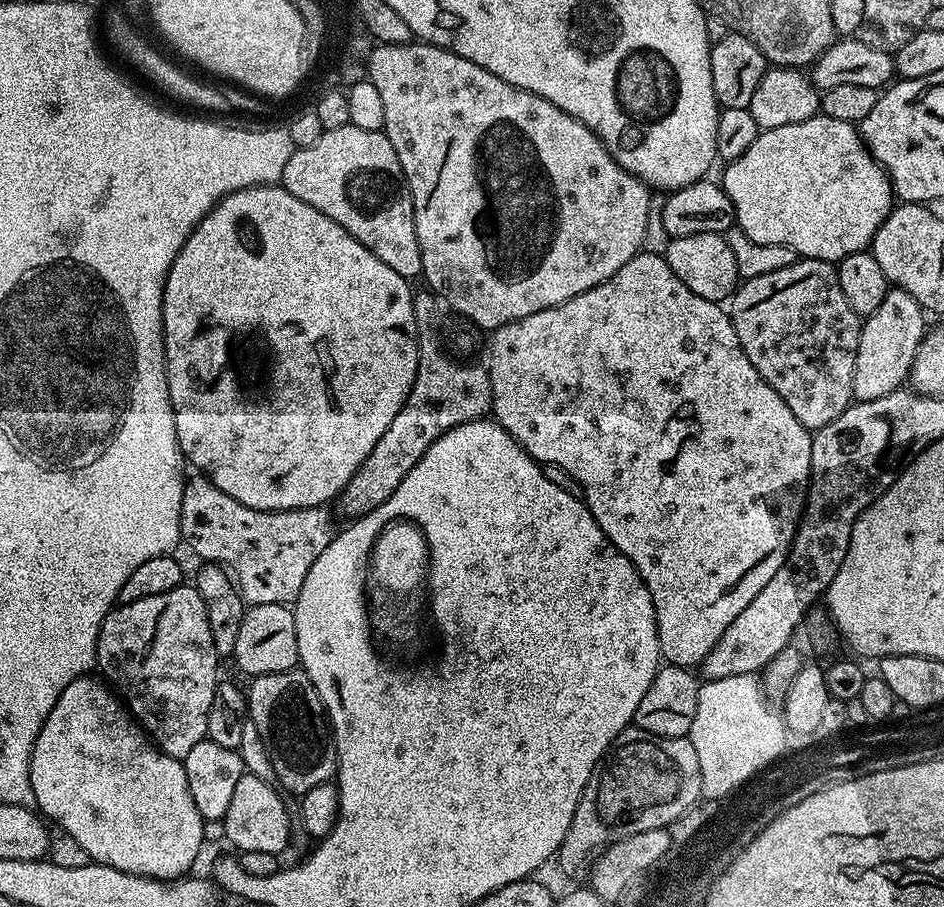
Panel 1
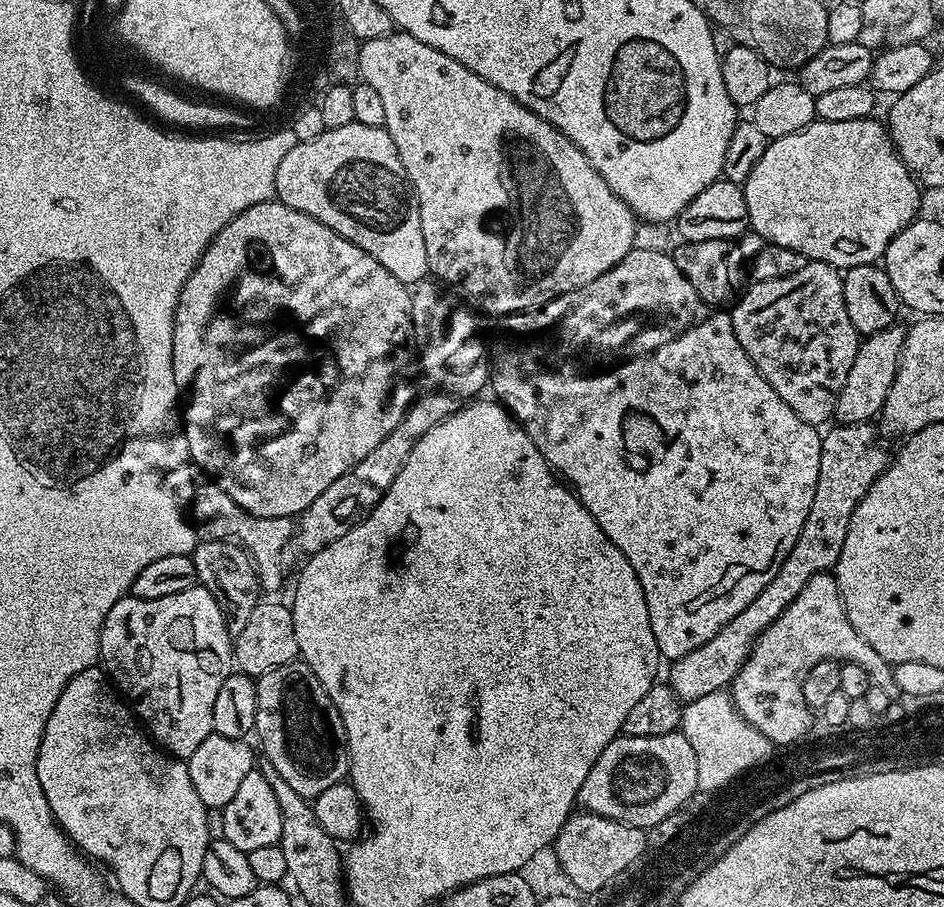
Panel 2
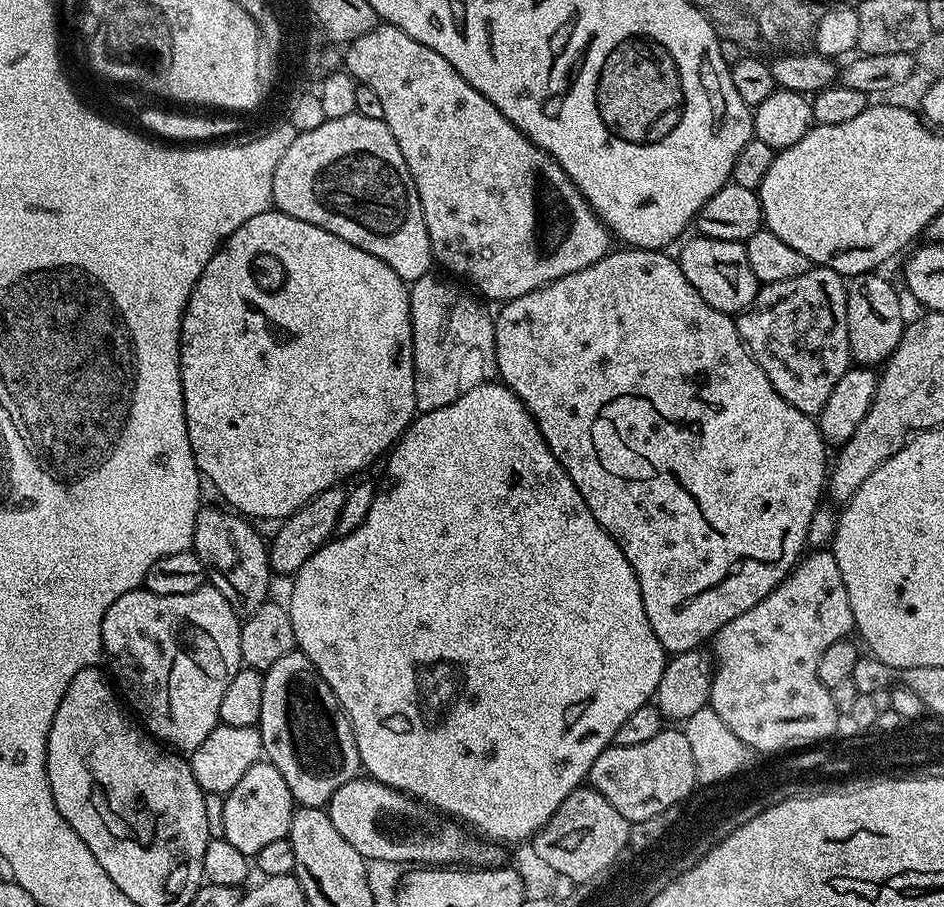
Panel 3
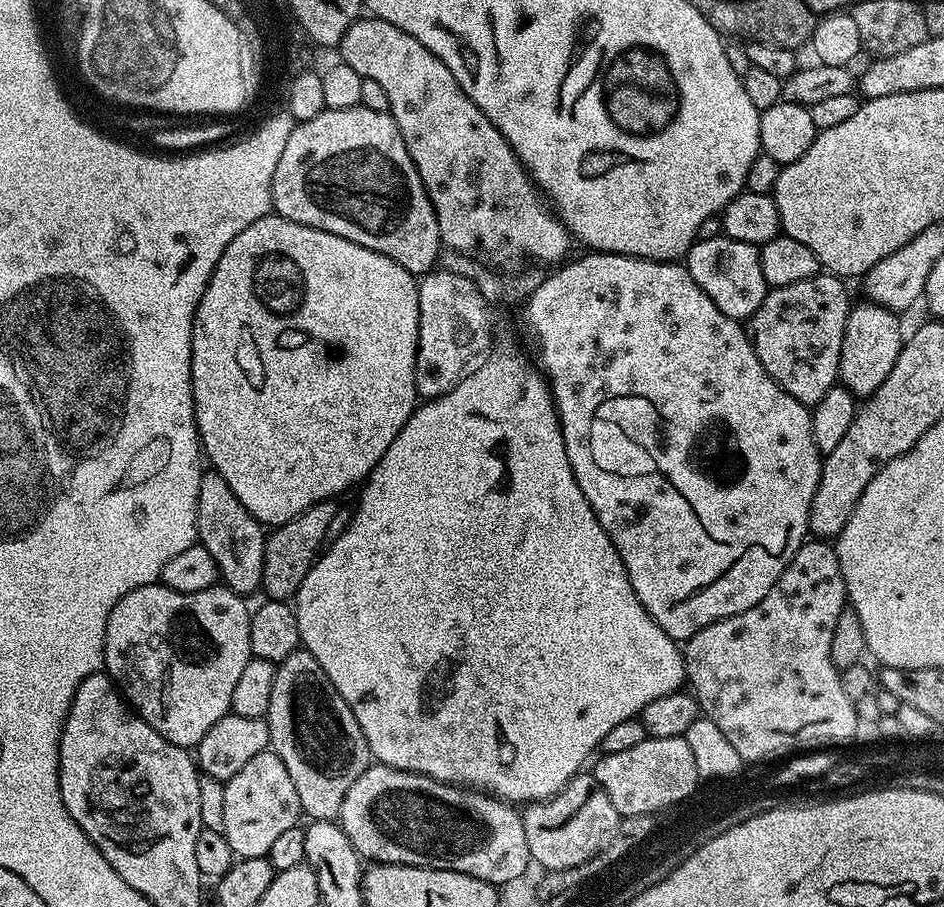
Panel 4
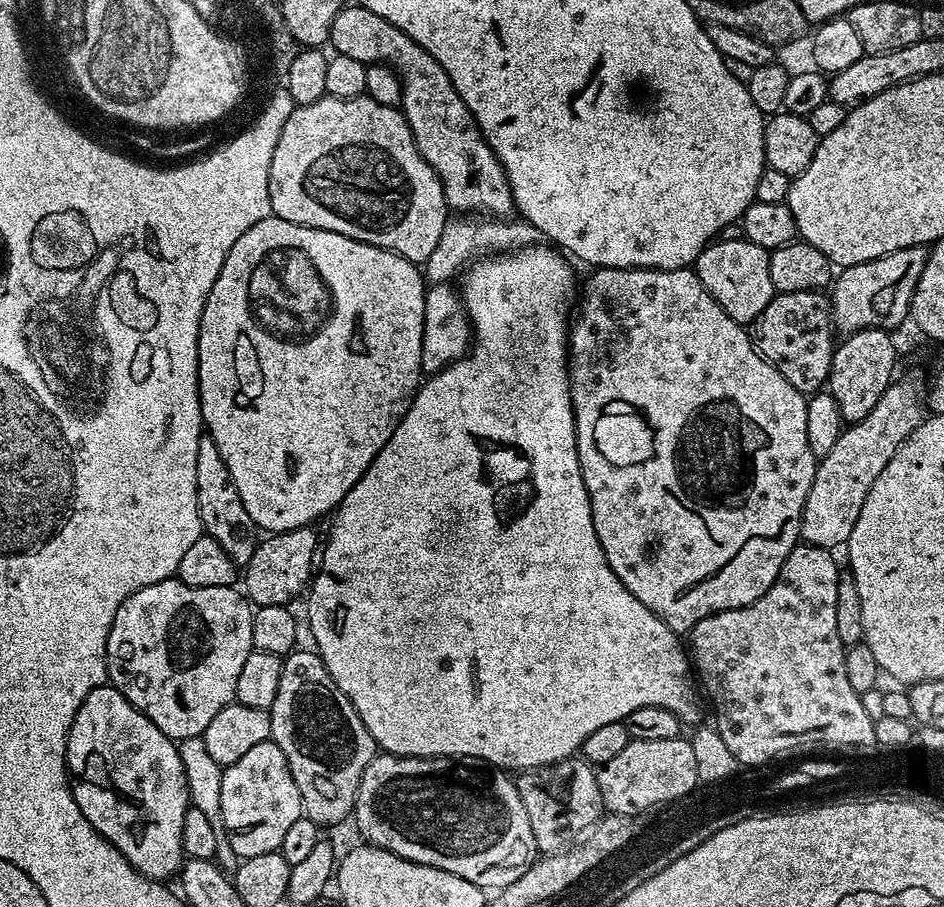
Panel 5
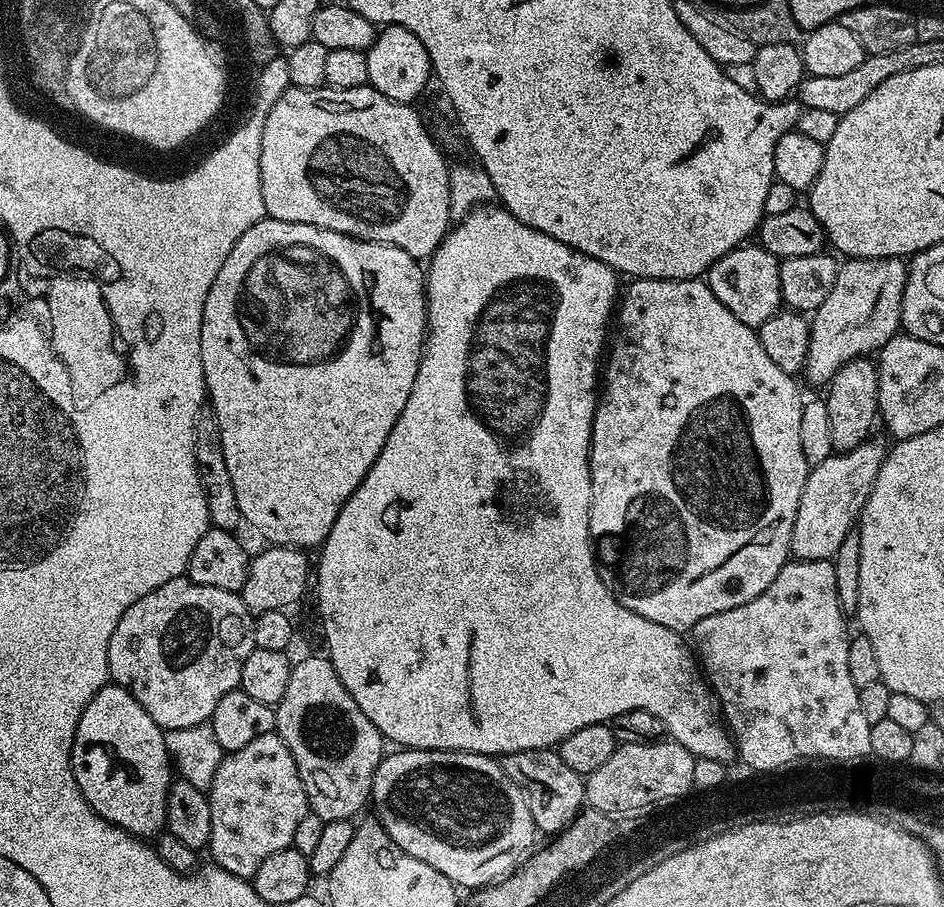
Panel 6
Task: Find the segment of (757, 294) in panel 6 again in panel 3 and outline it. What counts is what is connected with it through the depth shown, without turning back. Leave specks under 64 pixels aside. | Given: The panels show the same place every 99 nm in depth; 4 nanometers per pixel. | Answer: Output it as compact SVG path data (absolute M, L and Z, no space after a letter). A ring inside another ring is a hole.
M699 234L693 240L683 241L684 249L678 252L680 269L686 274L686 282L714 306L714 310L739 314L752 307L758 291L754 270L750 270L750 258L746 258L744 244L739 240L719 240Z

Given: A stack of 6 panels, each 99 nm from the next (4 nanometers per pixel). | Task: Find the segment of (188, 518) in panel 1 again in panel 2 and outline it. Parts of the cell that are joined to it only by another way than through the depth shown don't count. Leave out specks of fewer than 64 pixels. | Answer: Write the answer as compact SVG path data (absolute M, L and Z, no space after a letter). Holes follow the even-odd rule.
M214 482L197 485L193 491L190 512L197 524L201 537L212 540L229 540L243 545L256 565L261 587L265 590L278 589L289 576L293 575L296 565L295 525L291 517L262 518L243 510L221 487Z

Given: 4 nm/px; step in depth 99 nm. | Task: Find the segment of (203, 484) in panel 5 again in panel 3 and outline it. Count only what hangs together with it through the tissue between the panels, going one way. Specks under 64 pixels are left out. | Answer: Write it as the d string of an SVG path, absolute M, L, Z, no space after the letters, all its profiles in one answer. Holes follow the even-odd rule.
M201 507L196 516L192 548L202 562L207 583L230 602L237 616L247 618L269 599L268 587L274 581L274 573L268 565L268 544L265 537L263 540L256 533L257 525L251 519L220 508Z

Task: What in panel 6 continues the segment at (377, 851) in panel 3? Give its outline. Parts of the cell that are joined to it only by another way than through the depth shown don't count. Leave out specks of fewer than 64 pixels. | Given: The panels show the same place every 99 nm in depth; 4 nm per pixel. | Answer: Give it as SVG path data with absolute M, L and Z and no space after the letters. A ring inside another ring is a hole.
M400 748L392 751L389 751L384 759L380 761L378 770L374 770L370 804L371 807L376 807L374 816L384 828L384 833L398 847L406 850L406 854L418 858L418 862L426 862L426 866L434 866L434 870L438 870L438 874L446 874L446 878L450 878L453 884L461 889L475 890L485 885L495 884L497 880L501 880L509 873L514 872L522 858L533 851L534 845L537 843L535 840L536 836L538 837L538 829L534 818L530 818L530 806L526 806L526 798L520 787L502 770L499 759L474 754L473 752L443 752L442 750L430 750L429 748Z

